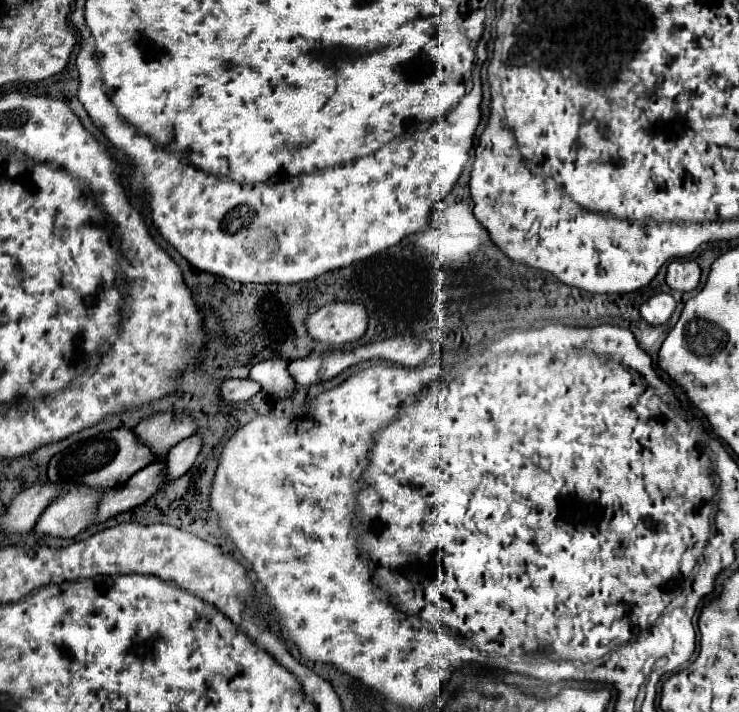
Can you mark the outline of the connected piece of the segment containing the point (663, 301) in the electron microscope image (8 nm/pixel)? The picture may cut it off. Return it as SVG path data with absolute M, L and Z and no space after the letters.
M657 293L641 305L641 317L649 325L663 325L675 311L675 299L669 293Z

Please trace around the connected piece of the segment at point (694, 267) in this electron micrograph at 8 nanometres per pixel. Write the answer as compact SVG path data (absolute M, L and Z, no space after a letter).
M673 261L667 267L667 285L677 291L693 291L699 285L701 269L695 261Z

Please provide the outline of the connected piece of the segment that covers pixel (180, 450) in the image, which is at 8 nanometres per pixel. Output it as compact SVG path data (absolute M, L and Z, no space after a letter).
M191 435L189 439L183 439L181 443L177 443L165 459L165 479L167 481L175 481L181 475L185 475L193 463L195 457L201 451L201 437L199 435Z

